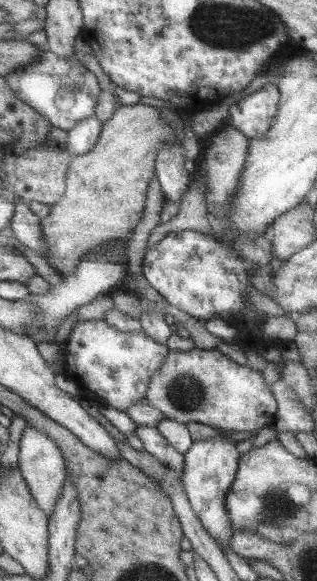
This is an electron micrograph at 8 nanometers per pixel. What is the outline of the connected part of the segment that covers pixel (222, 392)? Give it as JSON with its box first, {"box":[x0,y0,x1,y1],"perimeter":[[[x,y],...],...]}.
{"box":[144,348,277,432],"perimeter":[[[215,348],[170,349],[150,378],[144,399],[152,408],[159,410],[164,419],[180,424],[200,422],[230,432],[250,432],[272,425],[277,410],[277,402],[261,372],[240,366]]]}

